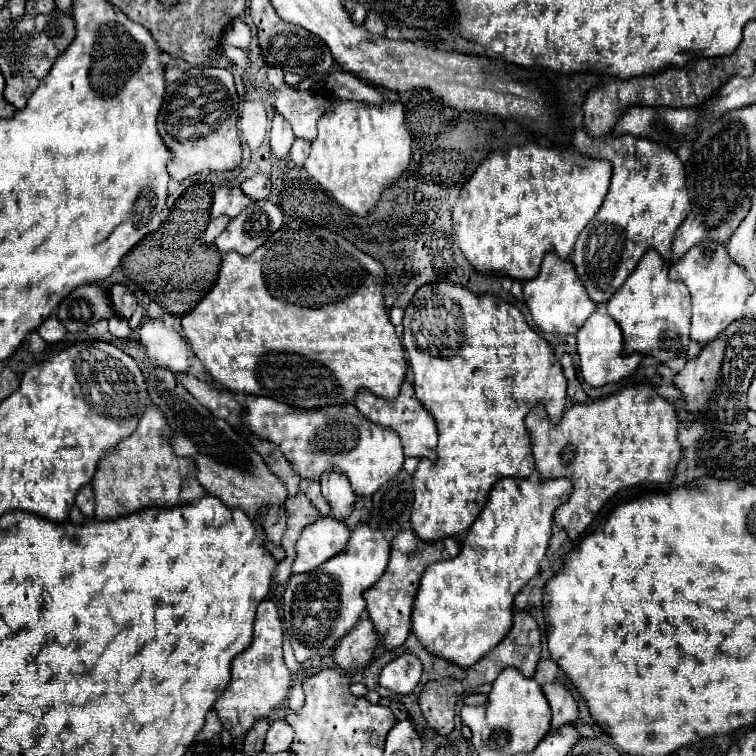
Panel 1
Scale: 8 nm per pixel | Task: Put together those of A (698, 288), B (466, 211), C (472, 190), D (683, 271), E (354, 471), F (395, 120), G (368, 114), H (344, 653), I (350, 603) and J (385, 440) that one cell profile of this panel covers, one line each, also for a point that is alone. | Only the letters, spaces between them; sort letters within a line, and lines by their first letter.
A D
B C
E J
F G
H
I

